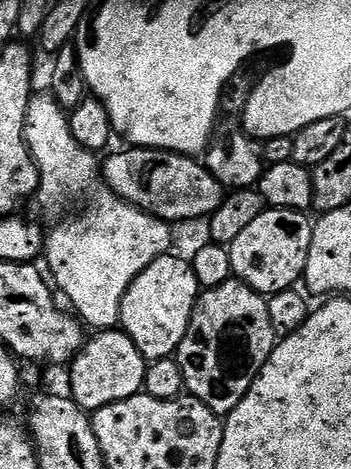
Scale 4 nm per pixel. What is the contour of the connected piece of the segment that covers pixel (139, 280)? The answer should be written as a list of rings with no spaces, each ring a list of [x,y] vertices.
[[[176,253],[158,257],[130,285],[122,301],[119,326],[138,345],[144,358],[171,359],[186,337],[190,317],[196,308],[202,288],[187,258],[179,259]]]

